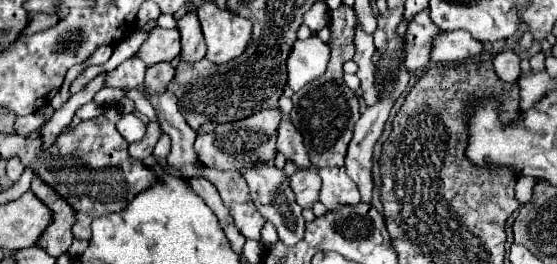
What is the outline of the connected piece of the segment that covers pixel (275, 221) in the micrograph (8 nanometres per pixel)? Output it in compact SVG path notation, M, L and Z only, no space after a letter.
M266 165L266 167L246 171L244 179L248 181L254 205L258 207L262 217L266 217L266 221L270 221L276 227L278 239L284 245L296 245L304 237L304 223L306 221L302 217L302 209L296 205L294 193L292 193L292 189L290 189L290 185L288 185L288 181L284 177L284 171L276 169L274 165Z

